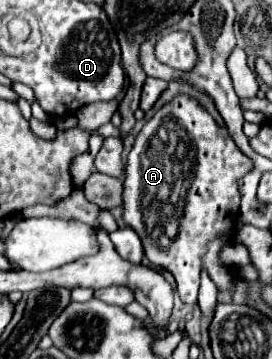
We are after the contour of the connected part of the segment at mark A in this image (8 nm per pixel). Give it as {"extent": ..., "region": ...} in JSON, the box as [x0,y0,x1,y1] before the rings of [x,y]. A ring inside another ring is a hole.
{"extent":[123,94,253,304],"region":[[[179,94],[163,104],[137,134],[133,150],[127,156],[123,218],[139,234],[149,262],[167,268],[175,276],[179,296],[185,304],[197,302],[201,264],[219,288],[225,290],[233,284],[231,270],[219,262],[219,252],[227,242],[225,238],[219,238],[219,232],[235,226],[235,216],[239,212],[237,180],[251,170],[253,160],[235,146],[227,128],[219,126],[213,116],[187,94]]]}

